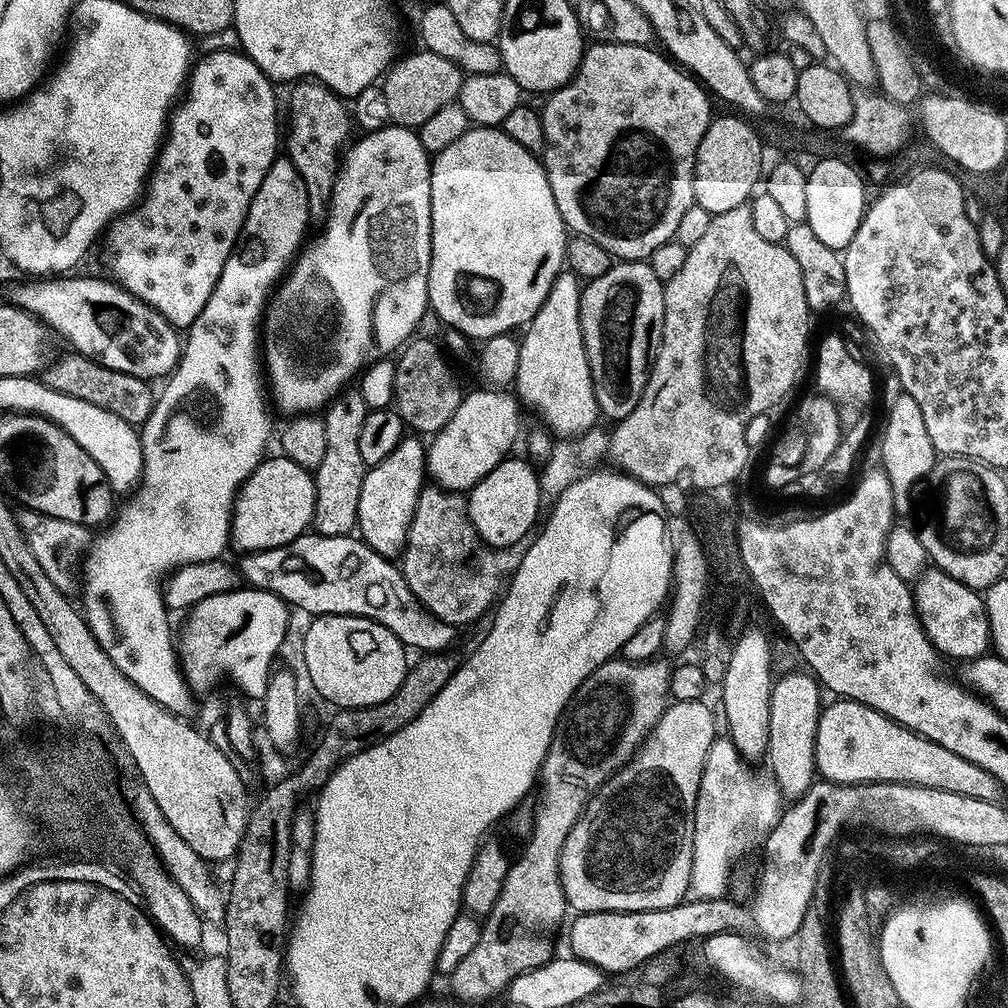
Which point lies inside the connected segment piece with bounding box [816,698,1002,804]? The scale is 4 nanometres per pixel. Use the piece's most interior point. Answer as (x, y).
(855, 744)

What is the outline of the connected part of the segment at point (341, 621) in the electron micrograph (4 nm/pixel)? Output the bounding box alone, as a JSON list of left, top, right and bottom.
[302,616,410,708]

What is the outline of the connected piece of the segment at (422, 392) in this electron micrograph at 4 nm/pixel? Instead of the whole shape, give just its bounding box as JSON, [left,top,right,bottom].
[394,338,462,434]

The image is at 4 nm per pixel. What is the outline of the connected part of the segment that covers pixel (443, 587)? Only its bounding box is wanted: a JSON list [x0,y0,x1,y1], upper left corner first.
[402,486,525,626]

